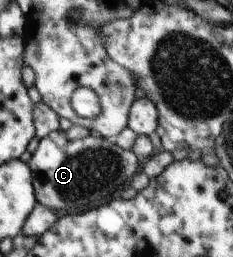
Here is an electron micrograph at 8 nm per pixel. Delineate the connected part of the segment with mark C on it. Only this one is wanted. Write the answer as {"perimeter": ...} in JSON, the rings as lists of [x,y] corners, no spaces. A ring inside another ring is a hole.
{"perimeter":[[[56,130],[40,139],[37,150],[31,155],[30,165],[34,173],[37,201],[54,211],[82,211],[106,205],[114,198],[120,198],[124,189],[138,171],[138,158],[134,152],[122,149],[116,141],[102,137],[86,136],[70,140],[66,137],[66,131]]]}

